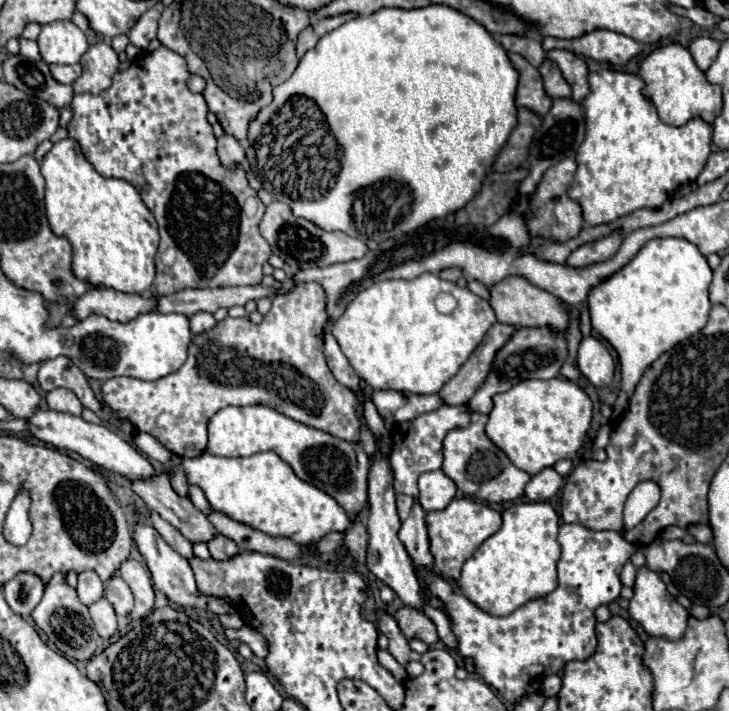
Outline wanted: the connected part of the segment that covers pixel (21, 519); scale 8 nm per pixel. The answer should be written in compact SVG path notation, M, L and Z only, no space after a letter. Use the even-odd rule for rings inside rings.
M20 490L20 494L14 498L8 516L6 516L6 524L4 524L4 536L8 542L22 546L32 532L32 524L28 520L28 508L30 508L30 492L28 490Z

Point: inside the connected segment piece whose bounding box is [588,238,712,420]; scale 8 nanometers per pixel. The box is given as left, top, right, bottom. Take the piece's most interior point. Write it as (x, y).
(660, 297)

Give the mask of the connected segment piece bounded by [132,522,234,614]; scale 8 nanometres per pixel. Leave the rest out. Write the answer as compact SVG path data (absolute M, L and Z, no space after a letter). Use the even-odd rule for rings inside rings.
M136 522L132 526L132 538L136 542L136 548L138 552L144 556L146 564L148 564L148 570L152 574L152 582L154 586L166 594L172 602L184 606L184 608L202 608L202 610L210 610L214 614L228 614L234 610L234 606L230 604L228 598L208 598L208 596L200 596L198 590L196 590L196 582L194 582L194 574L192 574L192 568L188 564L188 560L184 556L180 556L176 550L172 550L164 538L158 534L158 530L148 524L148 522Z

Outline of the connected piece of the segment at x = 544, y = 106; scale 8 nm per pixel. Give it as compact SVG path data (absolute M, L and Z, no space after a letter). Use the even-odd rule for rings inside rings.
M508 54L514 68L520 72L518 92L516 92L516 106L526 106L528 110L536 112L538 116L546 116L548 108L552 106L552 98L544 92L544 84L540 80L540 72L536 66L528 64L520 54Z

